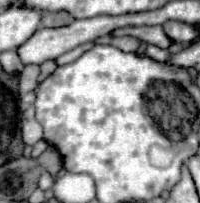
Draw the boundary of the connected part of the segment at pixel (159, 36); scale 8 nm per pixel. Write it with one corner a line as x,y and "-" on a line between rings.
141,25
141,27
123,27
123,29
115,29
111,31
111,37
117,37
117,35
131,35
131,37
137,37
141,39
143,43
155,43
159,47
169,47
171,41
169,37
163,33
163,27
161,25

